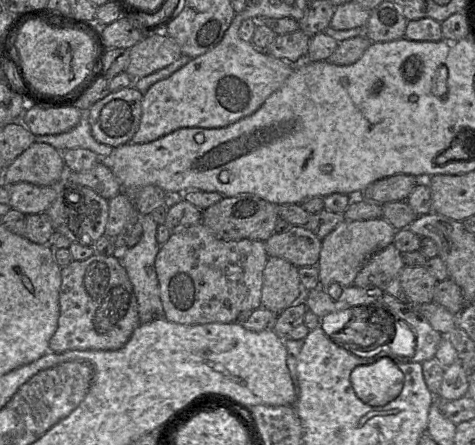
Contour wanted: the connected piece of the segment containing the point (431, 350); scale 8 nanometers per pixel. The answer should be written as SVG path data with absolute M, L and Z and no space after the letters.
M403 303L403 308L394 317L407 323L415 333L416 354L412 362L422 363L433 358L444 335L436 331L411 303Z

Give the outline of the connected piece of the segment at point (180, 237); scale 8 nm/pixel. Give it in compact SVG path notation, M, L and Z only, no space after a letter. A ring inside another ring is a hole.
M202 222L172 233L166 243L161 245L156 256L155 267L159 280L160 297L164 308L165 319L170 322L195 325L208 323L231 323L240 320L241 316L248 315L261 307L261 295L263 286L263 272L268 261L264 242L259 240L242 239L239 241L225 241L216 237Z

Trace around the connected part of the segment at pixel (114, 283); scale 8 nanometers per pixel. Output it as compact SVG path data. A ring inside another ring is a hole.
M94 254L86 260L72 260L61 269L60 315L57 330L50 340L50 351L61 354L71 350L118 350L141 324L133 285L121 260L115 256Z

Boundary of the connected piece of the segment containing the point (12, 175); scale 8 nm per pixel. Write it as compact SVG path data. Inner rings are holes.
M35 141L20 154L3 173L3 183L11 186L18 182L29 182L49 186L64 176L62 152L48 143Z

